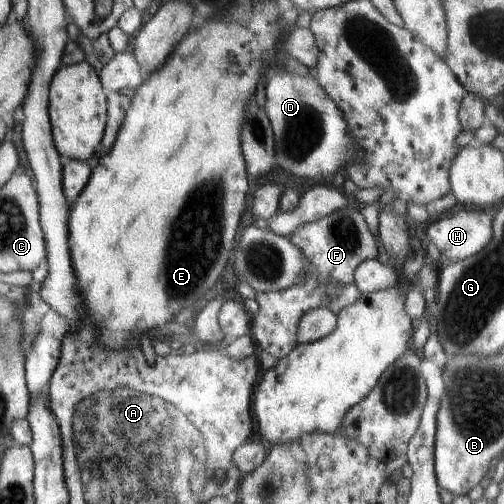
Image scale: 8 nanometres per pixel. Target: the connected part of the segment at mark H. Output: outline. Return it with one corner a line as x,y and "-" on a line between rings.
458,210
452,216
431,219
426,232
447,263
478,254
493,237
493,219
485,210

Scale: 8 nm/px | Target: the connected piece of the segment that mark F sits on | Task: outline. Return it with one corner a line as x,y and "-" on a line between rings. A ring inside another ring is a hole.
346,206
328,216
298,225
289,236
289,241
298,247
309,262
310,271
299,279
299,284
285,291
257,293
259,311
250,318
252,336
258,352
262,350
276,360
284,358
297,345
297,326
300,317
309,310
327,306
325,286
330,281
347,285
354,283
354,271
365,260
378,258
377,239
370,233
366,219
360,210

